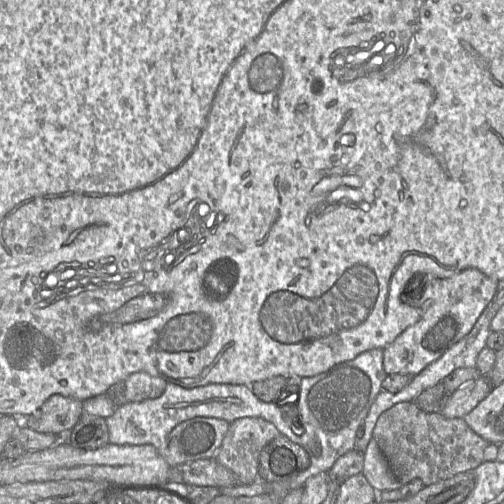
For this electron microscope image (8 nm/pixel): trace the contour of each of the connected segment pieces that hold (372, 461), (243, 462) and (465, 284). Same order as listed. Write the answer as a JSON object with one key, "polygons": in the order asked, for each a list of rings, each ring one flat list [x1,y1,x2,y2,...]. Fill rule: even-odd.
{"polygons":[[[373,438,364,452,362,473,377,492,397,490,402,486,392,474,387,459]],[[239,418,230,423,214,458,235,474,238,484,252,484,259,480,258,463,262,449,279,435,276,426,263,418]],[[468,268,433,286,433,296,422,302,421,318,405,329,392,343,383,349,383,367,387,375,415,376,429,364,440,358,450,347,465,337,494,298,497,281,481,271]]]}

